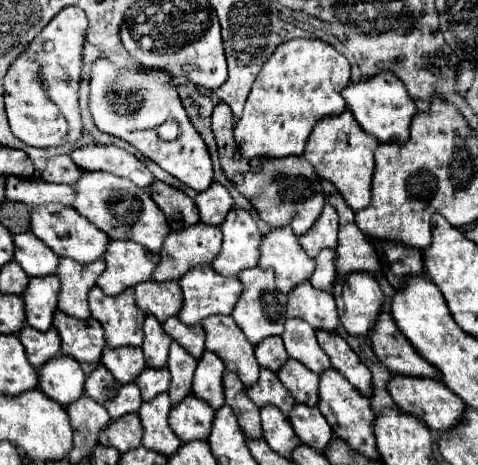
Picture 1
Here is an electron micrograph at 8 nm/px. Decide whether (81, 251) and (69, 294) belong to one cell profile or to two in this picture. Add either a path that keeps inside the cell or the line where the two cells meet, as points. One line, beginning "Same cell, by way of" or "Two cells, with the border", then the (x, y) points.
Two cells, with the border (59, 257), (75, 259), (80, 263), (93, 263), (95, 260), (104, 258)

